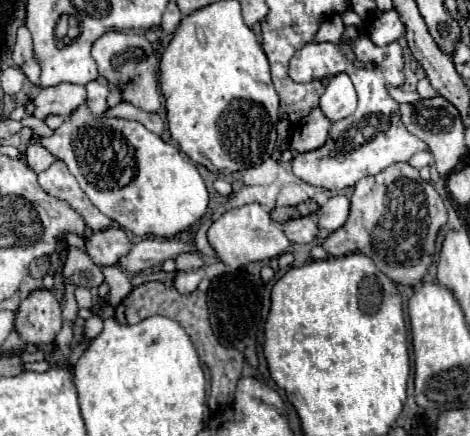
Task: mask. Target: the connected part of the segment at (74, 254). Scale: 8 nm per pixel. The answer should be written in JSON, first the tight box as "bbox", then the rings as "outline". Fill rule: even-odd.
{"bbox":[64,247,104,289],"outline":[[[68,247],[68,257],[64,263],[64,279],[72,281],[78,287],[96,289],[104,283],[102,269],[88,257],[86,251],[78,247]]]}

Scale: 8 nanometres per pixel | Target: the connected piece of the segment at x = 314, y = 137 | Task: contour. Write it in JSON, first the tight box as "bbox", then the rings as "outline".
{"bbox":[290,109,332,153],"outline":[[[314,109],[308,117],[304,117],[294,125],[292,139],[290,139],[292,149],[296,149],[298,153],[318,149],[320,145],[324,145],[330,125],[332,123],[320,113],[320,109]]]}

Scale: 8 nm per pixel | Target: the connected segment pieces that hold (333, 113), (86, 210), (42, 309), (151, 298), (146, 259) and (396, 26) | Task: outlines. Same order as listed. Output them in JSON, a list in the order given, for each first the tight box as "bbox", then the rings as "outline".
[{"bbox":[320,73,356,121],"outline":[[[346,73],[332,77],[320,97],[320,109],[330,121],[346,119],[356,109],[356,91]]]},{"bbox":[38,161,112,231],"outline":[[[56,161],[50,169],[38,173],[38,183],[46,193],[68,201],[72,205],[72,209],[86,221],[86,225],[92,231],[100,231],[100,229],[106,229],[112,225],[112,219],[106,217],[104,213],[100,213],[92,205],[92,201],[80,189],[78,181],[72,177],[72,173],[68,171],[68,167],[62,161]]]},{"bbox":[14,289,62,347],"outline":[[[48,289],[32,291],[20,301],[14,331],[22,341],[36,347],[50,345],[62,329],[60,303]]]},{"bbox":[116,283,244,395],"outline":[[[142,283],[130,291],[130,295],[116,307],[116,321],[128,325],[128,323],[140,323],[144,317],[150,315],[164,315],[172,317],[174,321],[180,321],[184,325],[186,333],[192,337],[192,343],[196,345],[200,353],[200,361],[206,363],[212,375],[212,395],[232,395],[236,381],[242,375],[242,365],[244,365],[244,355],[238,349],[226,349],[218,343],[210,319],[208,319],[208,305],[206,305],[206,293],[202,291],[192,291],[188,295],[178,293],[174,287],[166,287],[164,283]]]},{"bbox":[118,239,196,273],"outline":[[[146,239],[146,241],[132,245],[132,249],[124,257],[120,257],[118,267],[128,273],[140,273],[144,269],[152,269],[152,267],[160,265],[166,259],[174,259],[178,253],[188,251],[188,249],[196,251],[194,245],[186,245],[180,241]]]},{"bbox":[370,9,406,45],"outline":[[[390,9],[386,13],[380,13],[372,21],[370,29],[372,29],[372,41],[376,41],[376,45],[386,45],[386,43],[400,39],[406,25],[400,19],[400,13],[396,9]]]}]

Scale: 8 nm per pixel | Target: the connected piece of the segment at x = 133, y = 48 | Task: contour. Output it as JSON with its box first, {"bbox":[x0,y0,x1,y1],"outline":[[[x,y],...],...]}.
{"bbox":[92,31,162,111],"outline":[[[118,31],[106,33],[94,43],[92,57],[98,65],[100,77],[108,81],[110,107],[116,107],[122,101],[132,103],[142,111],[158,111],[162,107],[162,95],[160,95],[160,83],[158,83],[160,61],[158,61],[158,55],[154,53],[152,43],[144,35],[118,33]]]}

